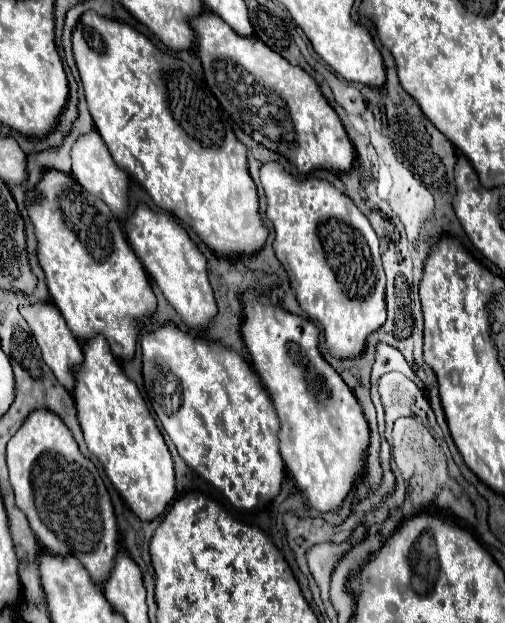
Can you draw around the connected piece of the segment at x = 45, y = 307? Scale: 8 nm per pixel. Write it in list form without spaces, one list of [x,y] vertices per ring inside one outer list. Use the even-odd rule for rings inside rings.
[[[36,303],[36,305],[28,305],[28,307],[20,307],[22,317],[26,319],[26,323],[30,325],[32,335],[36,337],[36,343],[42,351],[42,359],[48,363],[48,367],[52,369],[52,373],[56,375],[56,379],[60,381],[62,387],[66,387],[68,391],[74,389],[74,367],[82,363],[82,349],[78,345],[78,341],[74,339],[74,335],[70,333],[62,313],[58,311],[58,307],[54,303]]]

